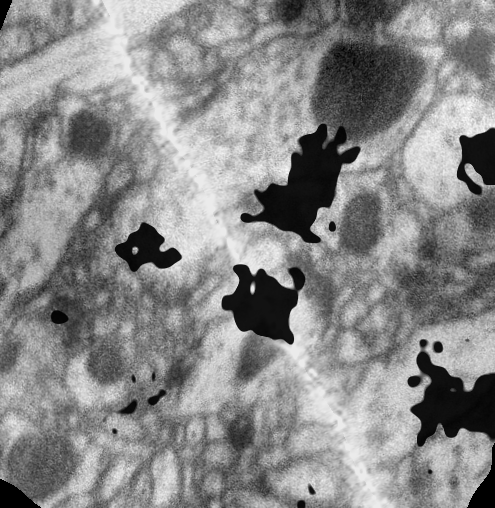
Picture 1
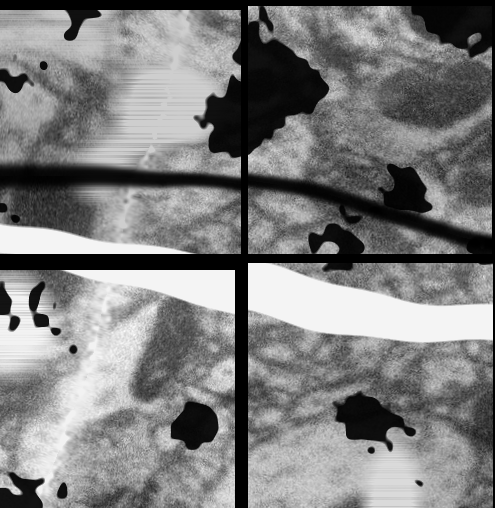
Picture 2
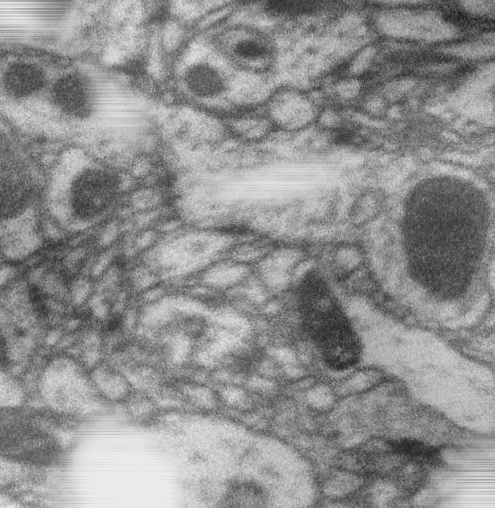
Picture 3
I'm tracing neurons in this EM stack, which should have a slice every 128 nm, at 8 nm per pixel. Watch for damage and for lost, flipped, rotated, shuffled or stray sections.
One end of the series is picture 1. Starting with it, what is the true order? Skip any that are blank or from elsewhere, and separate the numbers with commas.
1, 3, 2

